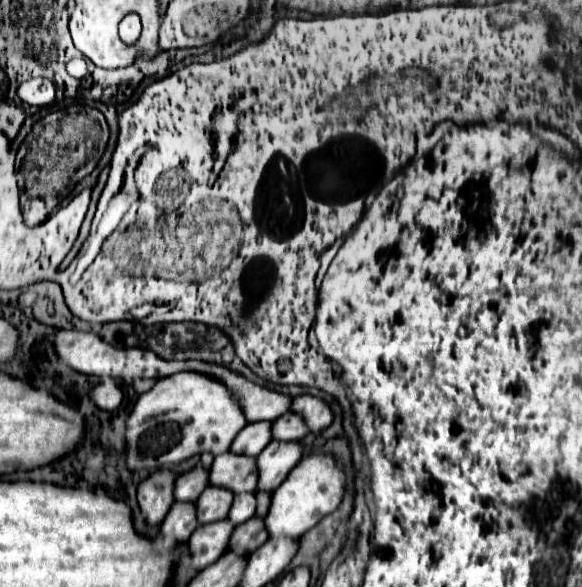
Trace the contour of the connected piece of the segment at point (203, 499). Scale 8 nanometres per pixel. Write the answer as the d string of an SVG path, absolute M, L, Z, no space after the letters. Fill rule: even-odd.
M209 485L201 497L197 499L197 509L199 509L199 519L203 523L213 523L219 519L225 519L229 513L229 507L233 503L233 493L225 487L213 487Z

